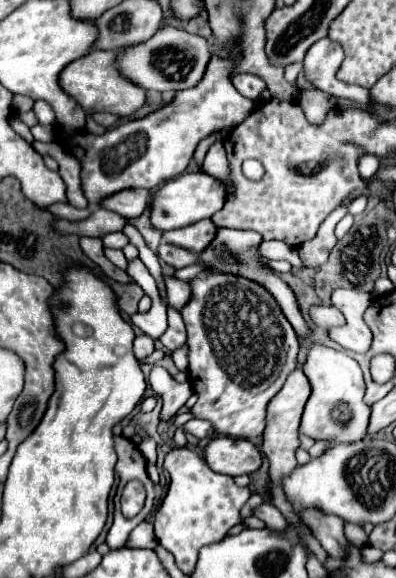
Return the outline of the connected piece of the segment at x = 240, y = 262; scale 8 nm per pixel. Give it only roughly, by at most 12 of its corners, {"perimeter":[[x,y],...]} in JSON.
{"perimeter":[[220,228],[200,252],[208,274],[236,274],[264,286],[298,340],[312,328],[298,298],[260,256],[262,236]]}

